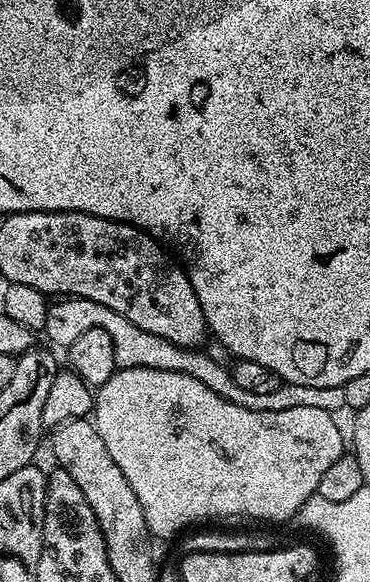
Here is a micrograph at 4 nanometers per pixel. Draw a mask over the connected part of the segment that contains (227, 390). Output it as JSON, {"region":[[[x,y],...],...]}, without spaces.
{"region":[[[126,323],[127,355],[122,355],[122,368],[161,368],[165,372],[181,372],[185,376],[193,376],[193,380],[201,380],[217,396],[237,404],[241,408],[249,408],[253,412],[283,412],[285,408],[321,408],[339,412],[347,406],[342,386],[333,388],[313,388],[309,384],[281,384],[273,392],[249,392],[240,388],[233,380],[228,367],[222,366],[215,358],[206,354],[206,349],[178,346],[173,340],[165,340],[165,336],[155,336],[153,332],[145,332],[145,328],[137,328],[137,324]]]}

